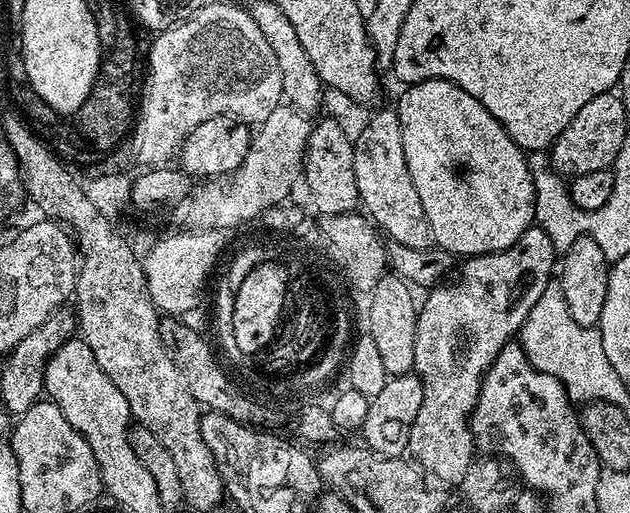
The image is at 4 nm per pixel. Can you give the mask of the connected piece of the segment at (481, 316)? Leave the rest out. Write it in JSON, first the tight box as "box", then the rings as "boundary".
{"box":[407,226,555,485],"boundary":[[[530,226],[507,250],[468,257],[457,272],[457,280],[450,279],[438,284],[426,295],[429,296],[426,300],[420,301],[415,326],[413,372],[421,379],[423,404],[419,406],[419,414],[415,414],[415,422],[409,426],[407,452],[434,481],[437,479],[445,484],[460,485],[463,474],[467,474],[473,465],[475,445],[469,418],[473,414],[473,407],[477,405],[481,377],[495,362],[503,346],[511,343],[520,333],[527,314],[531,314],[531,306],[543,298],[543,290],[551,287],[549,275],[555,272],[553,244],[554,237],[546,229]]]}

